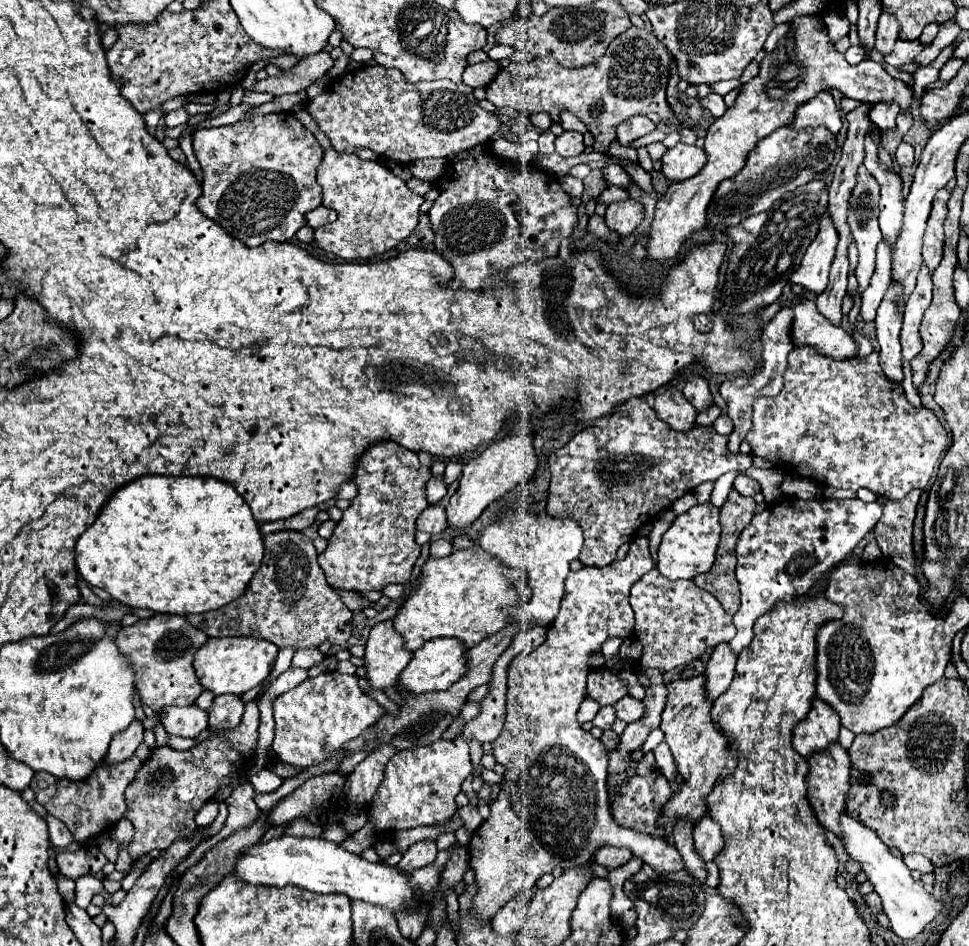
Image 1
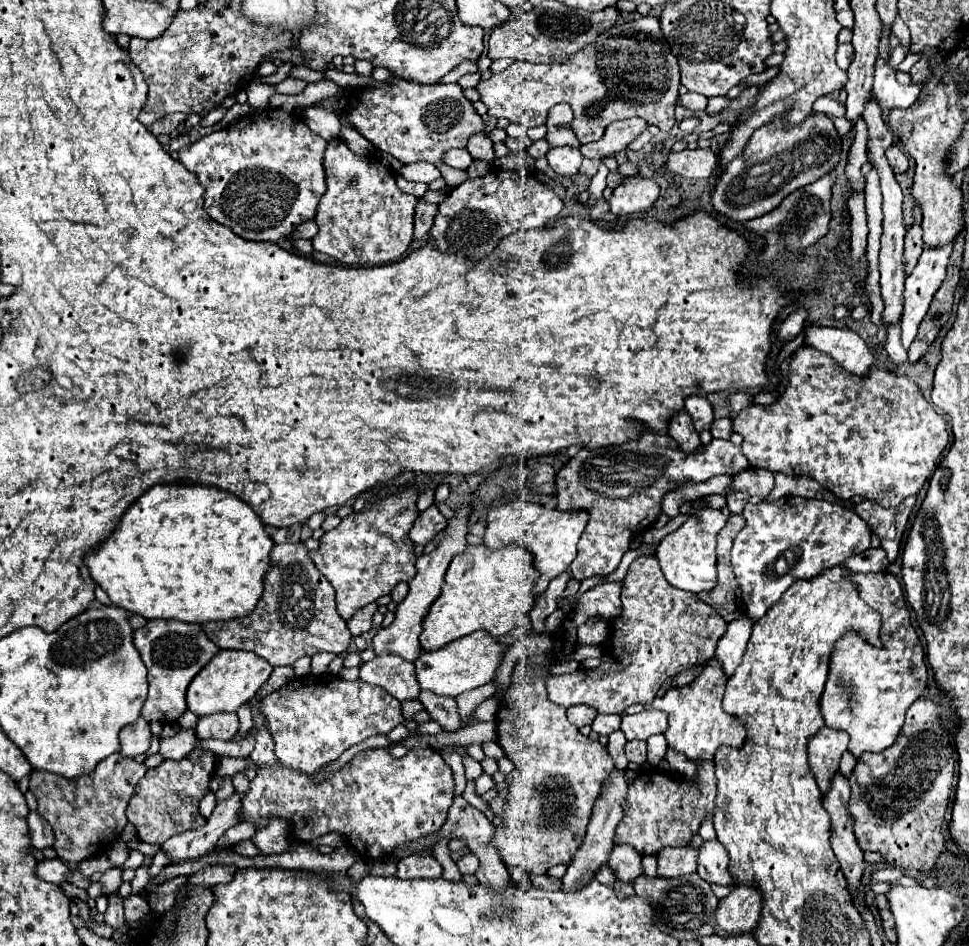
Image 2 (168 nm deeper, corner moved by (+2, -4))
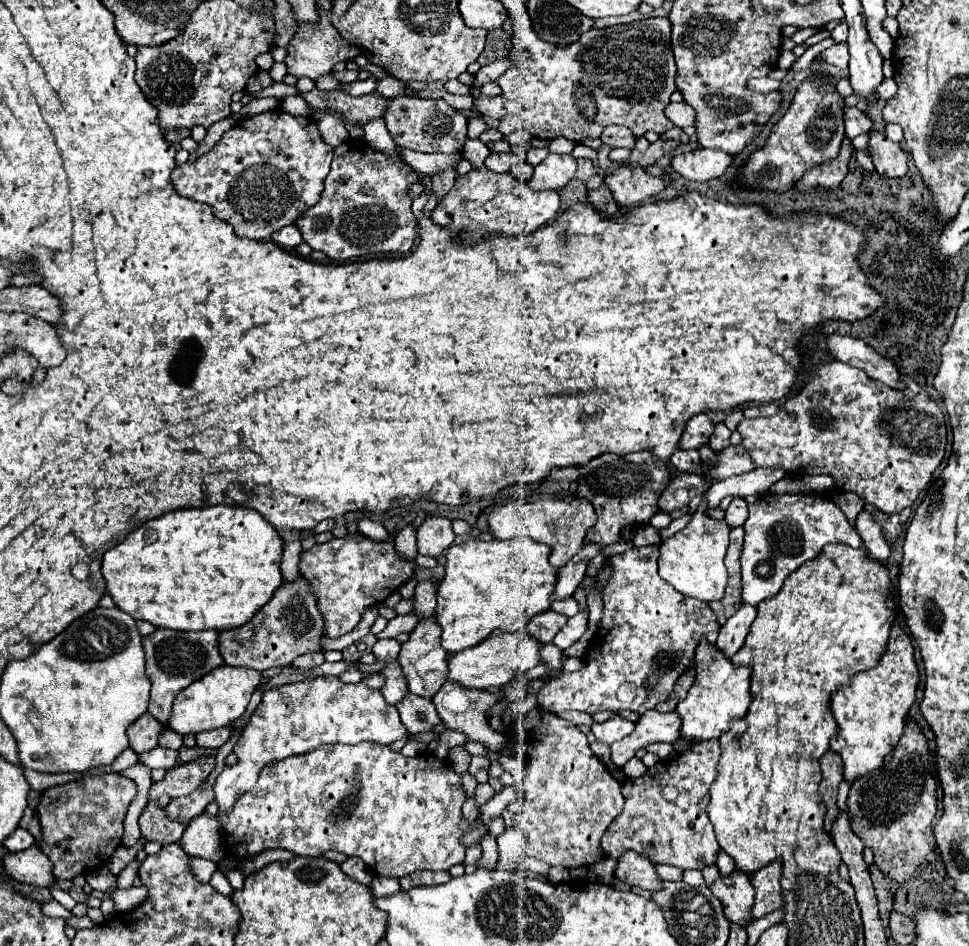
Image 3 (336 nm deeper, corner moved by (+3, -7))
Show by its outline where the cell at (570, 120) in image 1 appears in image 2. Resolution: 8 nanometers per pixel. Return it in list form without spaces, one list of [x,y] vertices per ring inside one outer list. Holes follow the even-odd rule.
[[[637,117],[615,121],[605,129],[605,135],[599,141],[581,145],[579,151],[583,153],[583,157],[603,159],[607,155],[615,155],[621,149],[625,149],[645,129],[647,129],[647,123],[643,119],[637,119]]]

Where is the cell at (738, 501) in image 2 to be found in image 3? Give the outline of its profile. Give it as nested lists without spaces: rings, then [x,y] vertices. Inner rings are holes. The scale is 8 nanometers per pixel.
[[[734,498],[730,502],[730,506],[726,508],[724,520],[734,528],[734,526],[742,526],[746,516],[748,516],[748,504],[746,504],[746,500],[744,498]]]

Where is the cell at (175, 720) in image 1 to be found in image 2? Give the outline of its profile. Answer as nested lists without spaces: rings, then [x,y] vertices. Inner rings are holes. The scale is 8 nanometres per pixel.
[[[181,729],[175,737],[169,737],[169,739],[161,739],[161,749],[159,749],[159,755],[163,759],[183,759],[193,747],[195,747],[195,733],[193,729]]]

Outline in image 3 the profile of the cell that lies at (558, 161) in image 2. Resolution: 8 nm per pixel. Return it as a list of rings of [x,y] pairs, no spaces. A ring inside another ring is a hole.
[[[548,154],[536,168],[528,186],[534,190],[560,190],[576,174],[578,162],[572,154]]]

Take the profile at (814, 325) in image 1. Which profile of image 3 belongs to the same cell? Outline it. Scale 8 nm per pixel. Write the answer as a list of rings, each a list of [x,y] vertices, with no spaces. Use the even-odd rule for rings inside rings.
[[[832,334],[828,336],[826,344],[834,360],[864,370],[872,380],[878,380],[890,388],[904,388],[904,384],[900,384],[900,372],[896,370],[896,366],[876,350],[872,350],[864,340]]]

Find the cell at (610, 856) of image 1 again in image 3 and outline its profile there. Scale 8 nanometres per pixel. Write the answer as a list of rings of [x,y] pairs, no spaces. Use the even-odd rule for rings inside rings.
[[[632,850],[624,852],[624,856],[618,858],[618,866],[616,866],[614,874],[618,880],[622,880],[630,886],[638,886],[642,890],[656,890],[662,884],[662,880],[658,878],[658,874],[654,870],[654,864],[648,858],[640,856]]]

